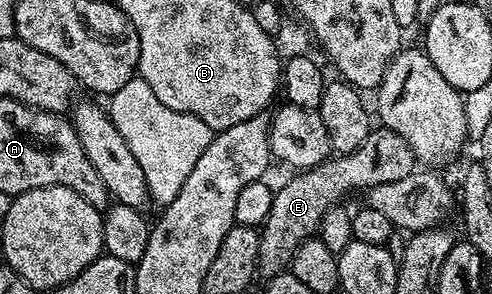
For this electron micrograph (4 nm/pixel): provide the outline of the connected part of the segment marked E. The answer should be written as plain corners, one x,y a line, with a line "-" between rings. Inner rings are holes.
383,126
370,130
367,141
363,141
359,149
330,157
318,167
298,170
294,179
287,180
273,192
271,213
267,213
267,221
259,228
258,272
272,277
286,270
293,262
297,247
320,232
323,213
338,206
344,195
352,191
365,193
375,185
387,185
387,181
403,181
403,177
413,174
414,170
415,160
407,141

